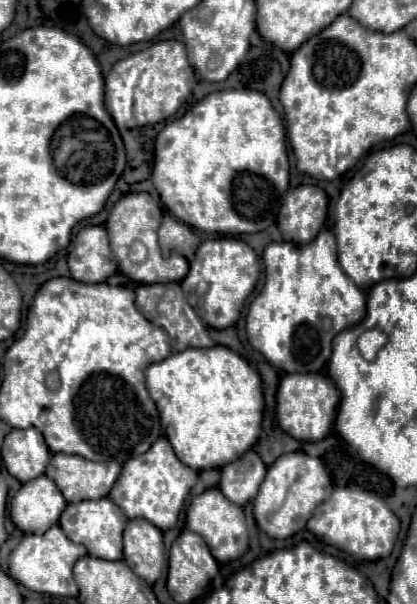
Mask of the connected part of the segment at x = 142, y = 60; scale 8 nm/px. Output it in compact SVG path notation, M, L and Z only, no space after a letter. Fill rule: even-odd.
M168 39L114 63L106 75L106 107L118 129L134 129L172 117L188 99L194 85L194 69L186 59L182 41Z

